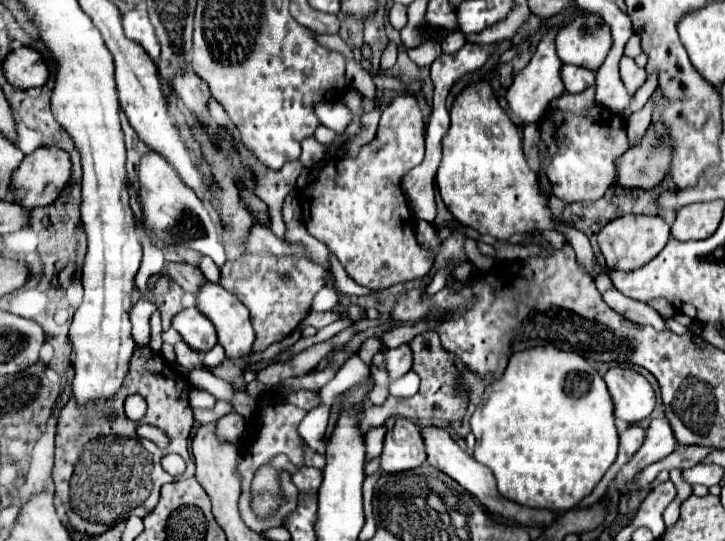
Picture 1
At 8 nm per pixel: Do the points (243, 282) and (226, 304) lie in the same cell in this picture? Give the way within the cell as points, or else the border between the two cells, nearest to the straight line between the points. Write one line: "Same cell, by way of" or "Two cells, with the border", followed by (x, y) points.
Two cells, with the border (220, 284), (247, 307), (255, 332)

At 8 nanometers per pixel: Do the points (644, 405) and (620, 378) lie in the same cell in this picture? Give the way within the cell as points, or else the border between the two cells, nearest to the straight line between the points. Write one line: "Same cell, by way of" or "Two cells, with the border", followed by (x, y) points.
Same cell, by way of (633, 396)

